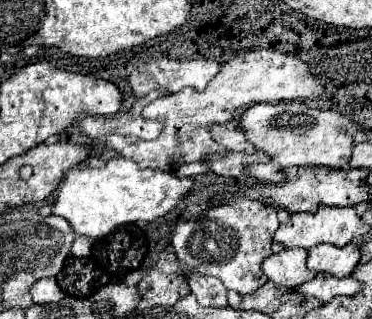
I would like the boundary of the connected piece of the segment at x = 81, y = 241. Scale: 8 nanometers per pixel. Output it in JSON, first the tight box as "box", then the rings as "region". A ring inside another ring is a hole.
{"box":[70,235,92,257],"region":[[[82,235],[76,237],[74,245],[70,247],[72,257],[88,257],[88,255],[90,255],[90,245],[92,245],[90,237],[82,237]]]}

